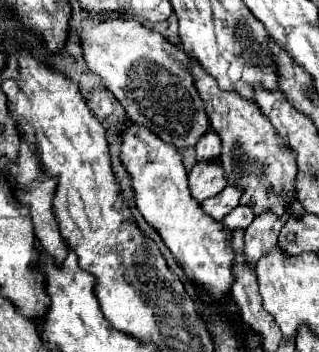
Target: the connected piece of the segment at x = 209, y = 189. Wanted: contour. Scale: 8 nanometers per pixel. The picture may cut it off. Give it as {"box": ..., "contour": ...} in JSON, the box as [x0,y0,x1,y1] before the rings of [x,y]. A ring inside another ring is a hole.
{"box":[188,161,228,201],"contour":[[[198,161],[194,169],[188,175],[190,181],[190,193],[196,201],[204,201],[216,193],[220,193],[228,181],[224,179],[224,169],[220,167],[220,161]]]}

